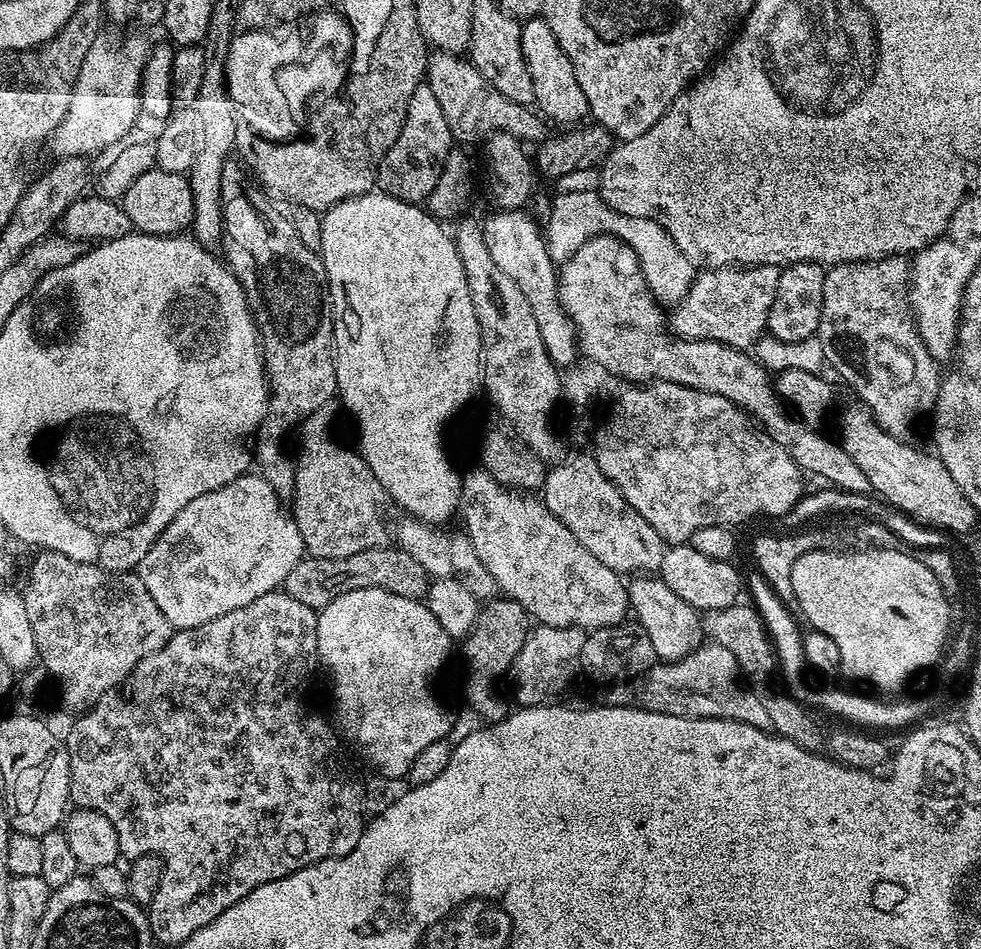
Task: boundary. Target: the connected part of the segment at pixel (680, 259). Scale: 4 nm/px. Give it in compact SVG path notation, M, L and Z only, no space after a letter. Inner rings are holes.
M572 190L556 197L550 208L548 224L544 226L548 255L555 263L568 260L589 240L591 235L616 236L627 243L635 252L640 268L652 264L652 272L643 276L654 297L664 296L666 306L677 305L683 300L696 277L696 267L686 258L670 234L652 219L640 219L634 216L620 215L613 211L599 196L599 193L588 190Z

